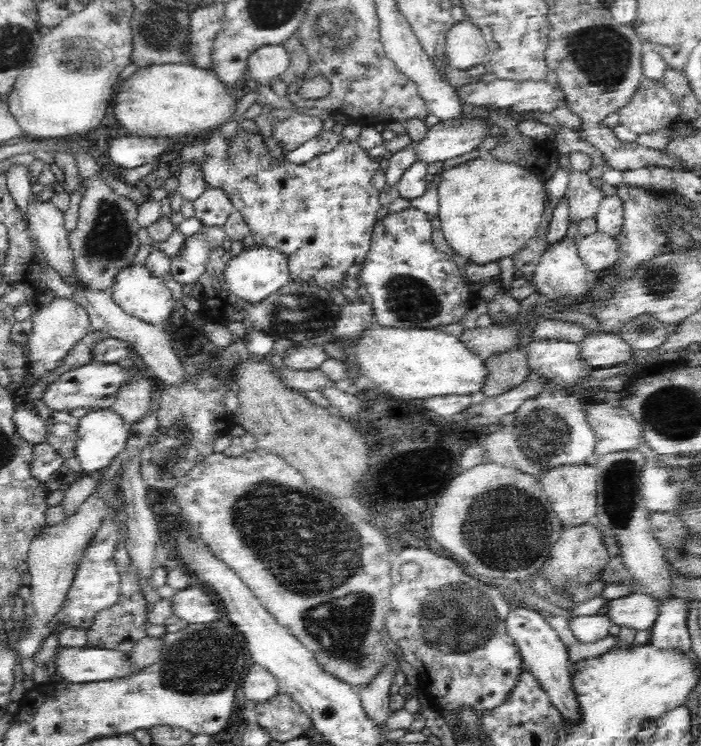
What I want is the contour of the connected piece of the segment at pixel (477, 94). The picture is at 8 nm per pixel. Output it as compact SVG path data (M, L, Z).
M489 79L478 80L457 88L457 94L464 104L474 108L496 108L496 110L510 110L510 112L552 112L554 108L564 104L564 94L558 85L547 82L517 83L510 80Z

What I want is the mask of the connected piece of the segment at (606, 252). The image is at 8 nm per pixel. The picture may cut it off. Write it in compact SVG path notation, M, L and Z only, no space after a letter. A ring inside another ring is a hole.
M594 232L587 238L578 238L576 242L580 259L589 272L602 272L617 264L619 243L616 237Z

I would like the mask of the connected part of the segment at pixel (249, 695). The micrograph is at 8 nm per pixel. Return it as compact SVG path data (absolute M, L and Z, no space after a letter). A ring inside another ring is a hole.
M254 663L246 672L242 688L248 701L260 704L268 700L279 689L279 684L276 677L267 668Z

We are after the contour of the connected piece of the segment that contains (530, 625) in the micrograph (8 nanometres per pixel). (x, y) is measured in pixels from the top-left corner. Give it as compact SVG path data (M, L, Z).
M514 603L509 612L505 625L510 636L516 641L520 655L522 655L525 668L532 673L534 680L547 694L552 706L556 706L560 715L566 720L577 720L580 708L577 706L576 697L571 687L571 664L568 658L568 649L557 635L556 628L548 624L548 620L540 612L525 608L523 604Z

